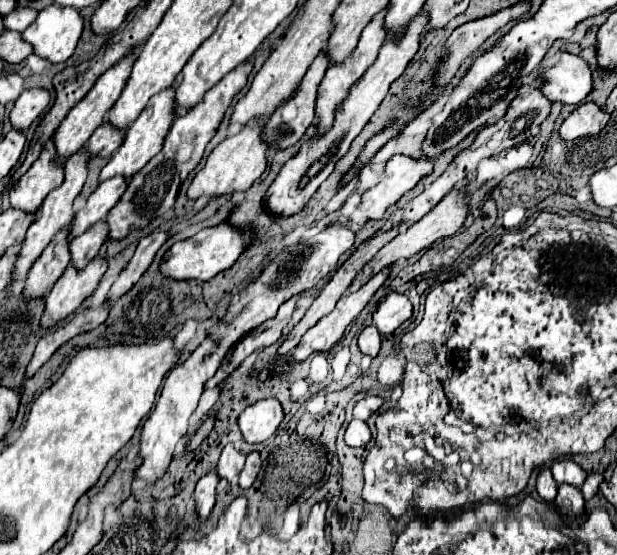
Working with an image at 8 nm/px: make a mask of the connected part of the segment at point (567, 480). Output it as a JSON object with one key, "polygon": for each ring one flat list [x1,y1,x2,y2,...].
{"polygon":[[562,458,562,460,556,460,552,466,550,466,552,474,554,474,554,480,558,484,572,484,572,486,582,486,588,472,578,466,572,458]]}

